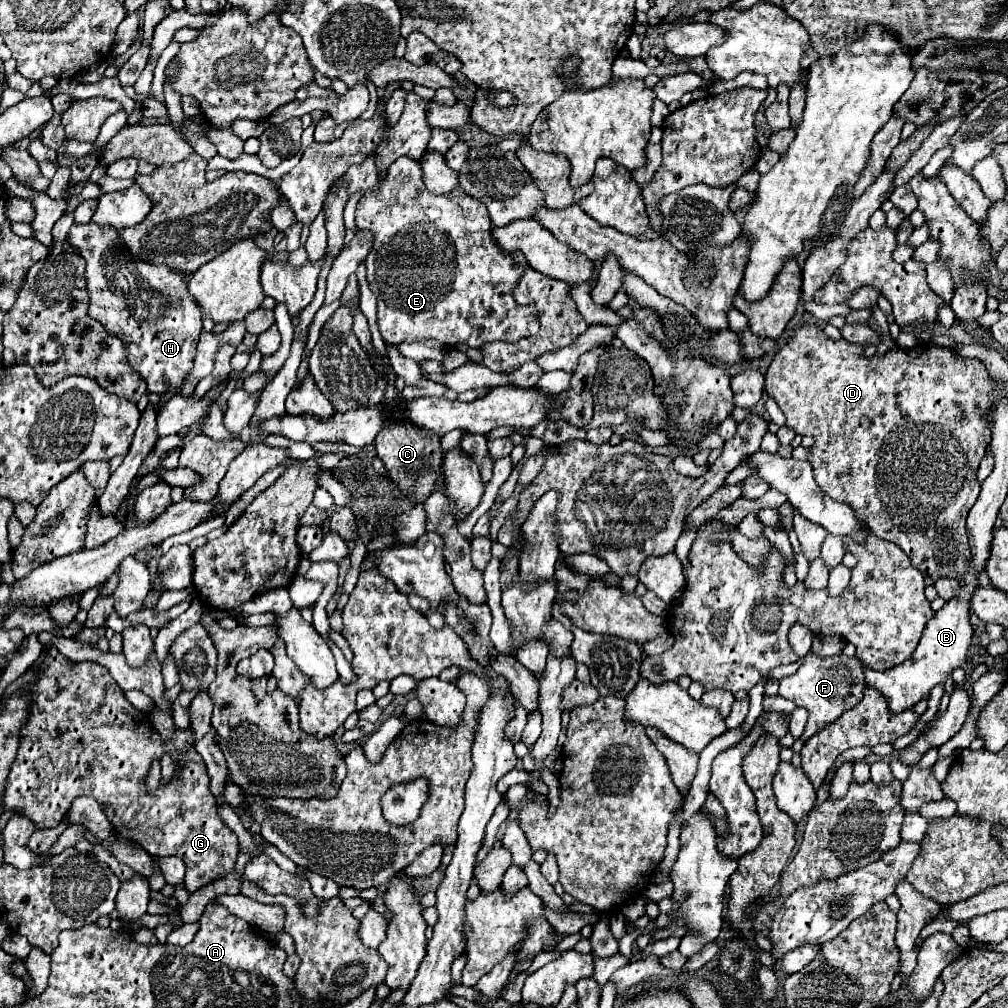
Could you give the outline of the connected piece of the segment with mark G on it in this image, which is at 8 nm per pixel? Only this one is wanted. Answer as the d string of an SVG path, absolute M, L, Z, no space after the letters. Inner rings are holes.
M54 647L48 649L48 657L42 669L34 671L34 667L30 667L22 677L6 687L4 697L22 689L26 683L34 683L34 705L30 709L28 723L22 727L18 757L12 763L6 781L4 809L18 809L22 815L32 819L38 829L50 829L60 823L62 815L70 809L76 797L88 795L102 805L104 815L112 821L120 837L138 843L150 855L178 855L186 863L186 889L190 893L230 873L240 855L236 833L232 833L220 821L216 809L212 815L214 795L210 795L210 777L206 777L206 765L192 747L192 731L176 729L174 737L162 743L162 737L152 727L148 713L132 707L132 703L124 697L124 691L114 683L106 667L90 661L72 661ZM162 751L168 751L174 761L180 755L184 759L184 771L178 781L170 781L166 785L160 785L154 793L148 793L140 781L148 775L150 761L160 759Z

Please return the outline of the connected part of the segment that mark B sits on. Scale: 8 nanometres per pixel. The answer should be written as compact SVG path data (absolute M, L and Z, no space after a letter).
M970 573L962 579L960 593L954 599L950 599L928 621L924 635L922 635L912 659L888 669L888 671L874 671L874 669L864 667L866 683L874 685L878 691L882 691L886 695L890 711L898 713L898 711L904 711L904 709L916 705L922 697L926 697L930 693L930 689L934 685L944 683L950 677L952 669L966 665L968 649L972 643L972 627L970 627L970 619L968 619L968 601L970 601L970 595L974 589L976 589L976 575Z

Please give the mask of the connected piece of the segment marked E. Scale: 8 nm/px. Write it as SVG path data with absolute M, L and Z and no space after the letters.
M396 159L380 189L361 197L355 221L359 229L368 228L374 235L372 253L365 260L366 279L378 299L378 327L384 341L414 343L436 339L452 349L458 343L466 343L468 347L482 347L490 341L516 343L540 331L538 311L514 299L514 287L528 267L526 259L518 253L502 253L496 247L490 235L490 215L474 197L462 189L446 195L426 191L418 161Z

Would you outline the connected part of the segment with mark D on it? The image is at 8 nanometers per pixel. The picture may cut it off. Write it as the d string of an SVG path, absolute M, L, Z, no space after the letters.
M804 325L796 331L796 335L778 349L774 361L770 363L770 369L766 371L766 393L776 399L778 407L786 415L786 425L794 427L796 433L800 435L812 435L816 439L812 453L808 457L812 469L814 469L814 479L820 485L820 489L842 503L848 503L858 519L862 519L878 537L888 539L902 547L902 551L910 557L912 565L918 567L924 575L940 575L940 577L952 577L952 579L962 579L966 571L970 571L970 543L966 539L966 515L976 503L980 495L980 483L976 481L976 471L978 465L990 445L990 429L986 421L982 419L982 411L988 405L990 399L990 383L986 377L986 371L982 371L982 363L978 359L962 359L956 351L948 347L926 347L926 345L916 345L912 349L892 349L886 355L870 357L866 359L862 355L862 347L848 343L844 339L832 341L826 337L826 333L816 327L816 325Z

